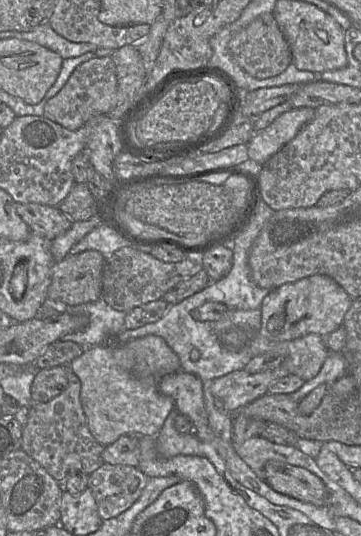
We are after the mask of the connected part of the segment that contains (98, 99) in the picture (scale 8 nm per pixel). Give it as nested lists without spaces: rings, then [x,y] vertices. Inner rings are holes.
[[[94,57],[75,68],[62,89],[47,101],[43,116],[68,130],[75,131],[94,116],[110,114],[116,106],[116,100],[117,77],[112,58]]]

